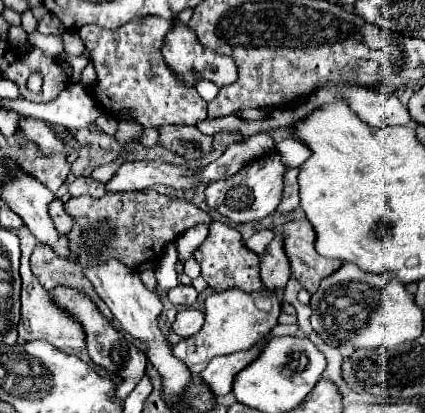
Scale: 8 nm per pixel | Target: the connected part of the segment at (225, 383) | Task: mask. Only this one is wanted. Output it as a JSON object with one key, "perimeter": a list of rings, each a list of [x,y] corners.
{"perimeter":[[[264,341],[254,345],[252,349],[238,351],[234,355],[214,357],[208,363],[208,367],[200,373],[200,377],[210,385],[210,389],[216,393],[216,397],[222,397],[222,395],[232,391],[234,377],[262,353],[262,347],[264,347]]]}

